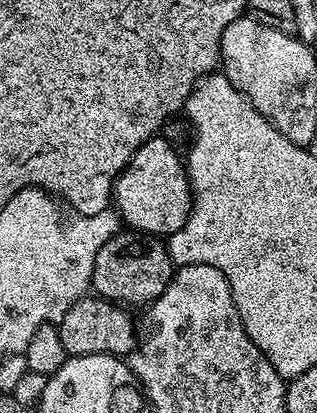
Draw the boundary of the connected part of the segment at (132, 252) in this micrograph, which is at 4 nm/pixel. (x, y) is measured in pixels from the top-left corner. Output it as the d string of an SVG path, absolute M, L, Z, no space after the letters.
M121 230L117 235L111 236L101 250L97 250L97 262L93 264L92 291L104 300L111 300L124 306L134 308L141 304L148 305L160 296L174 276L175 265L166 243L159 236L149 236L145 232L134 230Z

